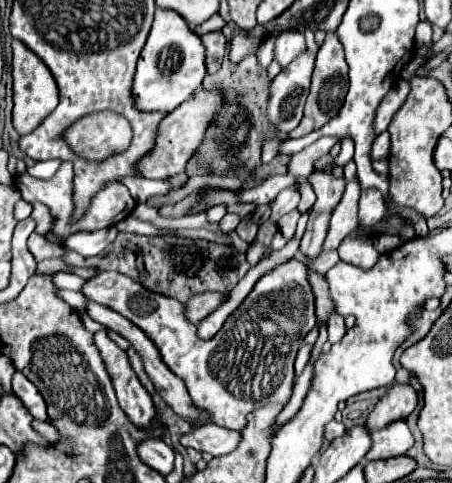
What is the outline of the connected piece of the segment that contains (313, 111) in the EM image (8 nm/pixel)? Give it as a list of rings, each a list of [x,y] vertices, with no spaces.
[[[327,32],[325,42],[321,44],[321,48],[317,52],[317,60],[315,60],[315,68],[313,68],[313,76],[311,76],[311,92],[309,92],[309,98],[305,104],[303,120],[295,130],[289,132],[289,138],[301,138],[301,136],[321,128],[325,122],[329,122],[329,118],[337,116],[337,110],[341,110],[343,98],[347,94],[347,86],[349,86],[347,70],[349,70],[349,66],[345,62],[345,54],[341,50],[341,42],[339,42],[337,34]]]

